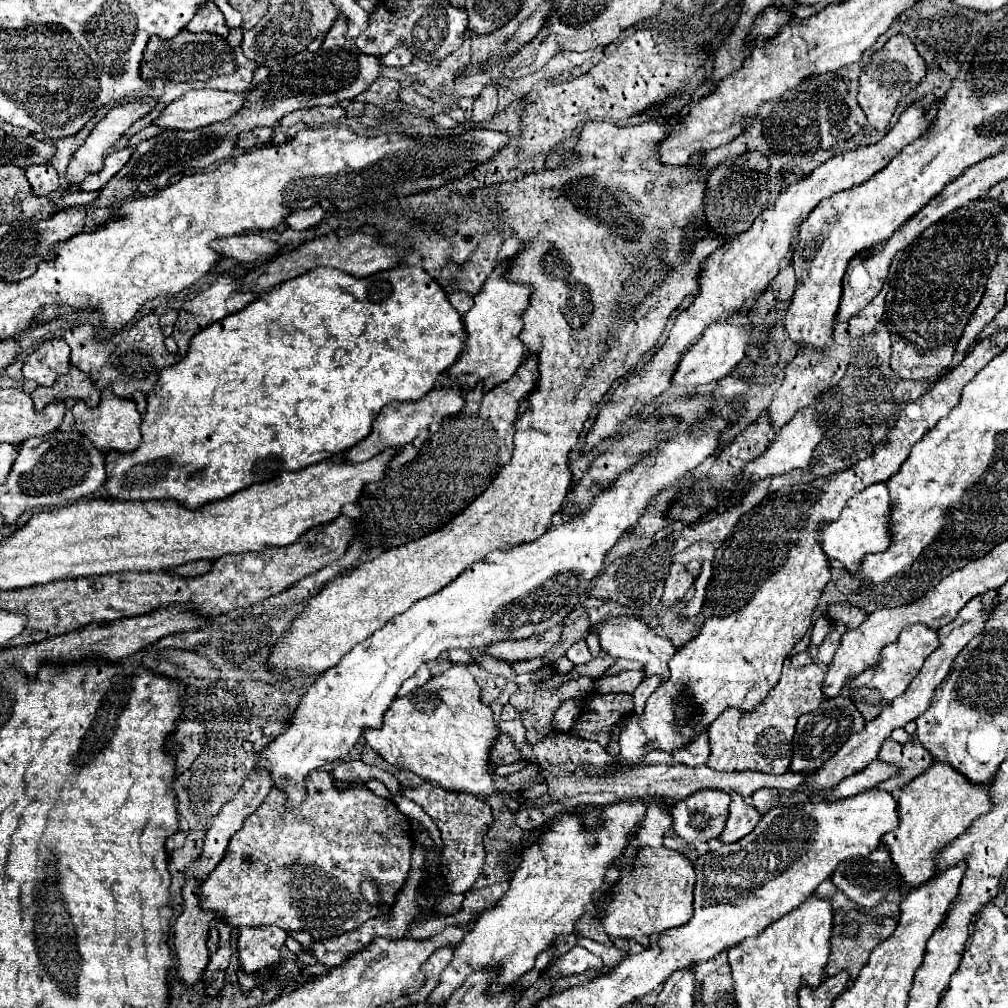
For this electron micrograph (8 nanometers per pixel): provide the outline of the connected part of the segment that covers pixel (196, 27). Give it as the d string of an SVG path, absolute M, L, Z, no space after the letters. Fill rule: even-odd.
M206 2L204 6L200 6L200 10L196 10L194 18L188 22L186 28L190 32L212 32L222 38L226 38L230 32L224 22L224 16L220 14L220 10L214 2Z

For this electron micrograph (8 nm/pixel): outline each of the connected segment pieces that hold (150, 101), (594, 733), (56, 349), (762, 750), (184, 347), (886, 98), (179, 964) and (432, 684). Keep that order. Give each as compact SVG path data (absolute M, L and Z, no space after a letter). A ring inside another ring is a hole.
M144 98L144 100L138 100L138 102L130 102L130 104L124 104L124 106L116 106L112 108L98 124L96 128L90 132L90 136L86 138L86 142L74 152L70 164L68 164L68 170L66 170L66 178L68 178L68 184L80 184L84 182L86 176L98 172L102 168L102 160L104 156L108 154L108 150L118 142L118 138L124 136L124 132L136 122L140 120L142 116L146 116L148 112L152 110L157 105L157 100L154 98Z
M594 694L590 702L590 712L580 716L572 726L572 734L584 740L596 740L600 746L608 746L612 726L632 710L632 694Z
M62 338L46 340L40 348L24 360L24 378L34 380L38 386L52 386L58 376L70 370L70 346Z
M788 664L782 668L782 678L774 690L754 708L750 714L740 714L740 710L732 708L720 714L716 722L722 722L722 728L728 734L718 734L710 738L710 760L708 766L720 772L726 770L760 770L772 774L784 774L790 770L792 762L792 736L796 720L810 710L816 710L822 702L822 686L824 672L818 664L808 664L804 668L790 668Z
M220 278L216 284L212 284L208 290L204 290L202 294L198 294L196 298L188 300L182 310L178 312L178 320L176 320L176 326L174 326L174 334L172 338L176 340L178 348L180 348L180 358L186 358L188 354L188 344L192 340L194 334L198 334L200 330L204 330L206 326L218 322L220 318L224 316L230 316L234 312L240 312L242 308L246 308L254 298L258 298L258 294L252 294L252 292L236 292L236 280L232 278Z
M902 34L892 36L882 46L882 50L878 50L876 56L870 60L870 66L864 66L862 72L860 72L858 104L866 112L866 118L868 118L870 126L874 126L876 130L884 130L888 126L896 106L898 106L898 100L904 94L912 92L916 88L916 84L924 78L924 74L926 74L926 64L918 56L910 38L902 36ZM872 64L876 64L876 66L872 66Z
M186 880L184 888L182 888L182 896L184 896L184 912L180 914L180 918L174 924L174 956L176 956L176 978L186 984L186 986L194 986L206 964L208 964L208 948L206 948L206 938L208 938L208 928L212 922L212 914L206 914L204 910L198 908L198 886L200 882L192 882Z
M452 666L412 690L412 694L396 698L384 714L382 728L366 732L368 746L394 768L410 770L444 790L482 798L492 794L506 796L506 792L498 792L492 786L494 764L490 762L490 748L496 744L500 728L494 712L480 698L480 686L464 666Z

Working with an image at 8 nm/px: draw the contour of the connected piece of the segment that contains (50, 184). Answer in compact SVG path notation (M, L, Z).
M42 164L42 166L30 166L26 168L26 178L34 190L34 194L48 196L58 188L58 172L54 170L52 164Z

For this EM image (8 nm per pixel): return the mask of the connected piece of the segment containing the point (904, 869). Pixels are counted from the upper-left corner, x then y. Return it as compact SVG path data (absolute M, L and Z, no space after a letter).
M934 762L924 774L908 782L898 796L900 824L882 838L890 848L892 860L898 866L902 880L910 886L930 880L936 874L938 852L964 834L964 830L990 808L992 800L988 798L988 786L976 786L968 782L964 774L952 770L952 766L944 762Z

